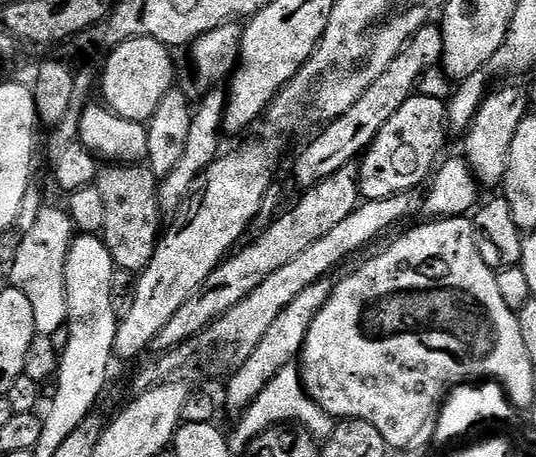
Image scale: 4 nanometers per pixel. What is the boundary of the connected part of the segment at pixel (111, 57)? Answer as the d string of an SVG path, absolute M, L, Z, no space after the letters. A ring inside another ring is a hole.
M132 36L117 48L107 53L108 61L104 64L104 73L98 76L98 92L102 94L103 103L115 116L124 120L147 122L151 120L158 102L170 91L172 84L172 56L168 45L154 38Z

